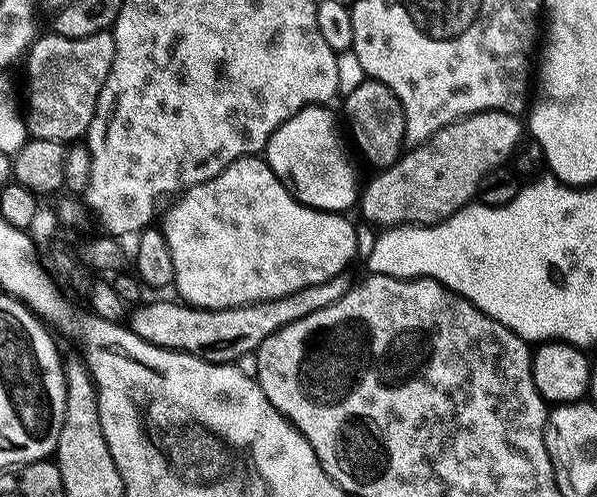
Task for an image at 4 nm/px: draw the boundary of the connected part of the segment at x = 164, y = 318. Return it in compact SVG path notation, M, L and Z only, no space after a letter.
M348 274L338 276L337 279L330 280L327 284L321 284L317 287L306 288L305 291L295 292L291 296L283 297L280 300L267 301L261 304L249 305L243 309L229 310L204 310L194 309L191 306L177 302L157 301L155 303L142 304L136 308L135 314L131 317L129 328L141 339L147 340L151 347L163 347L173 349L179 353L191 355L193 359L205 362L210 365L229 365L240 362L244 357L256 354L260 347L264 345L267 338L271 338L277 331L285 326L299 322L309 315L316 314L317 311L324 310L325 307L332 306L339 302L350 291L353 281L349 279Z

